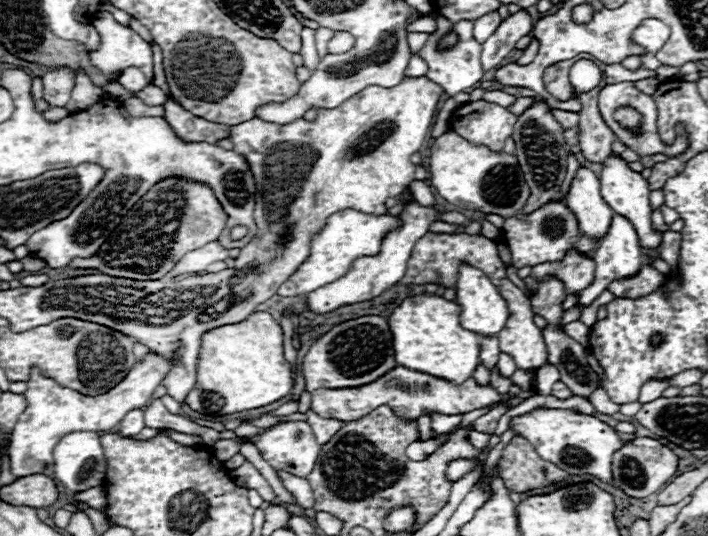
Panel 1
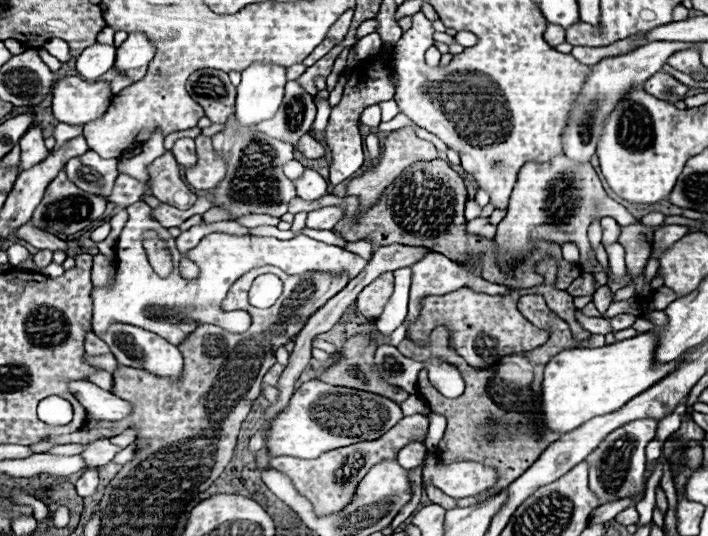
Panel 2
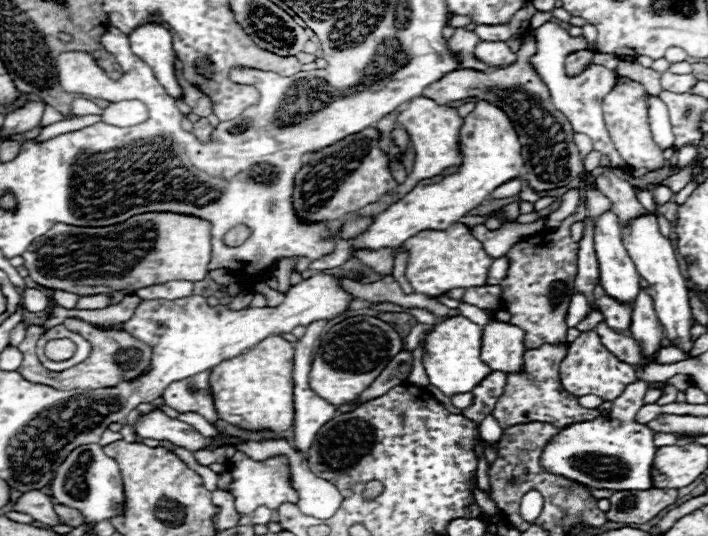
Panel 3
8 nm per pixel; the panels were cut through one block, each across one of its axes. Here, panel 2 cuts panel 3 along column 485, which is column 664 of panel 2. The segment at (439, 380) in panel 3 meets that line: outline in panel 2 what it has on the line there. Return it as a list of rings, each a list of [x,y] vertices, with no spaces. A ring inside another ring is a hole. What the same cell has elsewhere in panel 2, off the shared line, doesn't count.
[[[646,332],[604,348],[574,348],[554,356],[554,360],[546,366],[542,382],[544,426],[548,430],[564,434],[578,428],[594,416],[616,412],[634,396],[646,392],[662,378],[672,374],[690,354],[686,352],[678,360],[656,366],[656,348],[658,336],[654,332]]]

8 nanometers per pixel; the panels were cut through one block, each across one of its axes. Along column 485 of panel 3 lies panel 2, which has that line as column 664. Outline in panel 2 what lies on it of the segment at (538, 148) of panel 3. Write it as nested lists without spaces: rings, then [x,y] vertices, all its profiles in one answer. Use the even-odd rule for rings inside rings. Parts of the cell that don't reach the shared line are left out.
[[[658,72],[654,74],[650,80],[646,80],[644,84],[646,92],[660,98],[660,100],[668,100],[668,102],[676,102],[676,100],[684,100],[688,86],[678,82],[676,78],[672,78],[666,72]]]

